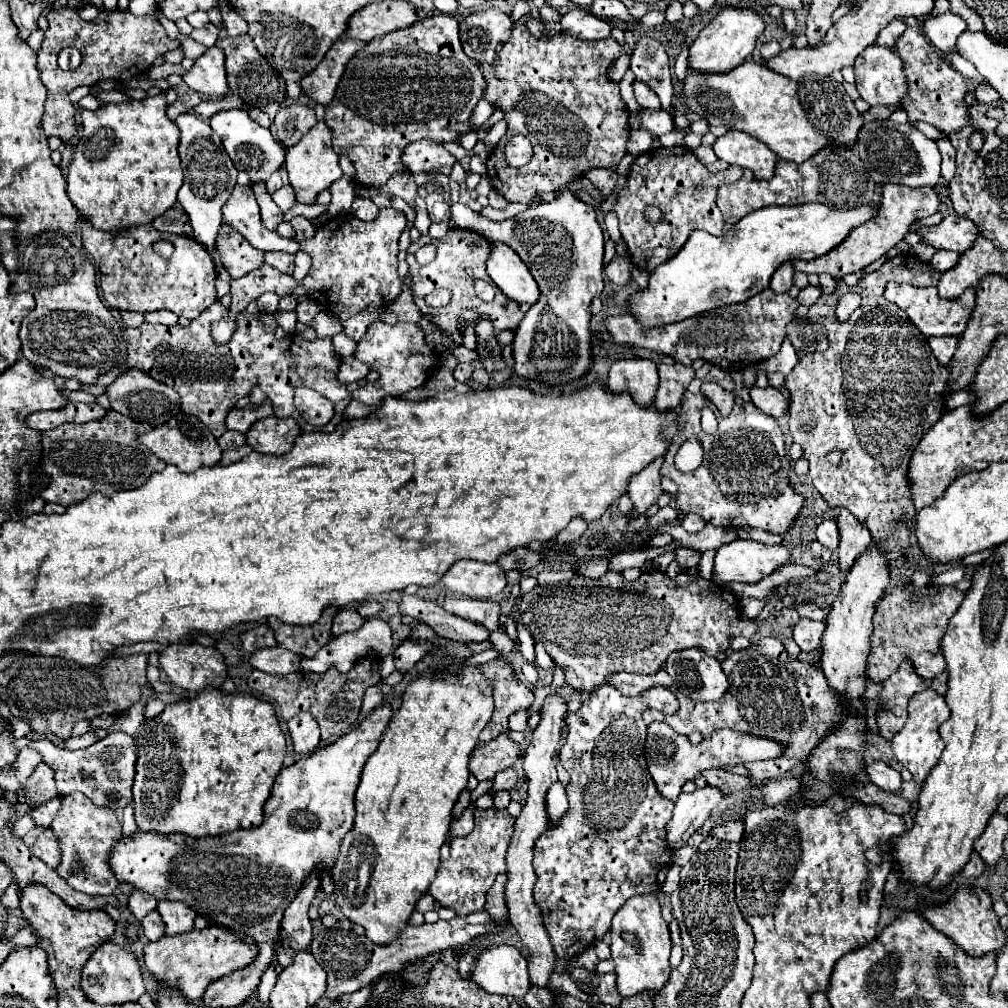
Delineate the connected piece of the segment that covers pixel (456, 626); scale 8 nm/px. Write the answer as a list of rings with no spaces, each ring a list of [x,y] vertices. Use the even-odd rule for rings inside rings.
[[[403,594],[401,614],[429,624],[437,636],[455,642],[485,642],[491,636],[491,632],[483,624],[467,622],[465,618],[459,618],[455,614],[447,614],[437,602],[423,600],[419,596]]]

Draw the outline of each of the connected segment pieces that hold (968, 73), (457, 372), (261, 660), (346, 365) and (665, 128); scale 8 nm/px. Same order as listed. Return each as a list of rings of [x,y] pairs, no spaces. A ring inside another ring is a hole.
[[[951,54],[951,56],[945,56],[945,58],[947,58],[947,60],[953,64],[953,68],[955,68],[959,74],[963,74],[965,78],[969,78],[969,80],[973,80],[973,82],[977,82],[977,84],[987,86],[985,78],[983,78],[983,76],[979,76],[979,72],[975,70],[975,66],[973,66],[969,60],[961,58],[959,54]]]
[[[460,363],[454,370],[453,376],[457,381],[464,383],[471,379],[473,371],[471,364]]]
[[[283,646],[263,648],[251,656],[251,666],[267,674],[285,676],[285,674],[301,670],[301,656],[295,652],[283,650]]]
[[[341,358],[341,370],[339,370],[339,382],[359,382],[371,372],[371,366],[359,362],[357,358]]]
[[[659,108],[659,110],[641,110],[639,116],[641,116],[641,126],[647,128],[653,136],[663,136],[663,134],[667,134],[675,128],[673,116],[663,108]]]

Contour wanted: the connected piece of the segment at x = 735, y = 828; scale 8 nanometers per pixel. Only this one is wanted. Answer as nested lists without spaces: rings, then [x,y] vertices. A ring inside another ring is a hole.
[[[729,820],[729,822],[717,824],[711,828],[709,834],[717,836],[721,840],[727,840],[727,842],[739,842],[743,836],[743,822],[741,820]]]

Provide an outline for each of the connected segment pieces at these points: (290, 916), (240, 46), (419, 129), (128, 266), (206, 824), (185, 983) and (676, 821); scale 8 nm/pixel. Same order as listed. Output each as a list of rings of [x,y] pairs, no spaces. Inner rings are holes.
[[[315,870],[315,872],[307,878],[305,886],[299,890],[299,894],[295,896],[295,900],[287,906],[287,910],[285,910],[285,914],[283,914],[283,920],[281,920],[281,934],[279,934],[279,942],[281,942],[281,946],[277,948],[277,964],[281,964],[283,968],[289,966],[289,964],[293,962],[295,952],[305,950],[305,948],[309,946],[309,942],[311,942],[309,904],[311,904],[311,900],[313,900],[313,896],[315,896],[317,890],[319,890],[319,870]]]
[[[247,34],[235,36],[235,38],[229,38],[229,36],[221,38],[221,40],[215,42],[215,46],[221,46],[221,50],[225,52],[227,80],[229,80],[231,94],[237,94],[245,104],[249,104],[249,106],[263,106],[263,104],[267,104],[267,98],[285,96],[285,80],[259,54],[259,50],[255,48],[253,40]]]
[[[435,14],[431,18],[417,20],[409,28],[369,40],[365,48],[361,48],[349,60],[335,98],[325,108],[325,122],[333,132],[331,144],[337,154],[345,154],[353,162],[355,184],[379,188],[387,184],[395,172],[407,172],[407,166],[401,162],[401,154],[407,144],[417,140],[433,140],[439,144],[457,142],[459,136],[473,132],[475,126],[471,124],[471,114],[477,102],[483,98],[483,90],[485,78],[479,64],[471,62],[461,48],[459,18],[451,14]]]
[[[81,220],[81,238],[85,252],[101,276],[105,302],[113,310],[147,314],[165,308],[177,316],[193,320],[217,300],[215,264],[205,246],[197,240],[159,232],[151,224],[133,226],[123,232],[101,232],[95,230],[87,220]],[[157,240],[167,240],[173,244],[175,252],[171,258],[155,254],[153,244]]]
[[[205,688],[197,698],[181,700],[177,704],[167,704],[165,710],[145,724],[139,726],[137,734],[137,776],[133,784],[133,808],[135,808],[135,820],[137,828],[141,832],[155,832],[155,834],[185,834],[191,838],[205,838],[205,836],[223,836],[241,828],[255,828],[263,822],[263,806],[271,796],[273,782],[283,768],[285,758],[285,736],[279,728],[275,710],[271,704],[253,698],[251,694],[223,694],[221,690]]]
[[[207,926],[203,930],[163,936],[157,942],[149,942],[145,946],[145,966],[149,968],[157,984],[177,986],[191,1002],[199,1002],[211,982],[251,964],[255,960],[255,954],[257,946],[253,938],[235,934],[221,926]]]
[[[713,786],[699,788],[693,794],[683,792],[675,804],[673,818],[667,824],[669,846],[677,850],[683,844],[687,844],[689,836],[695,830],[699,830],[703,822],[711,816],[721,816],[723,820],[723,810],[725,810],[725,798]]]

